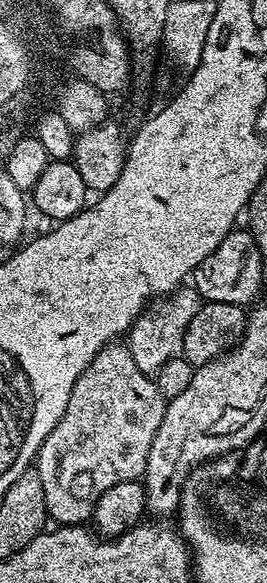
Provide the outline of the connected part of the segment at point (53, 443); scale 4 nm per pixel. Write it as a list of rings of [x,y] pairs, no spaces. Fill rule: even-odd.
[[[111,343],[98,352],[96,359],[84,367],[80,379],[76,379],[64,415],[60,415],[56,427],[52,427],[38,449],[36,472],[40,487],[44,487],[44,503],[51,522],[62,527],[78,527],[89,522],[101,493],[108,491],[108,487],[116,487],[116,483],[136,481],[145,474],[148,449],[152,447],[152,439],[156,439],[156,431],[160,431],[166,403],[157,380],[136,367],[129,344]]]

